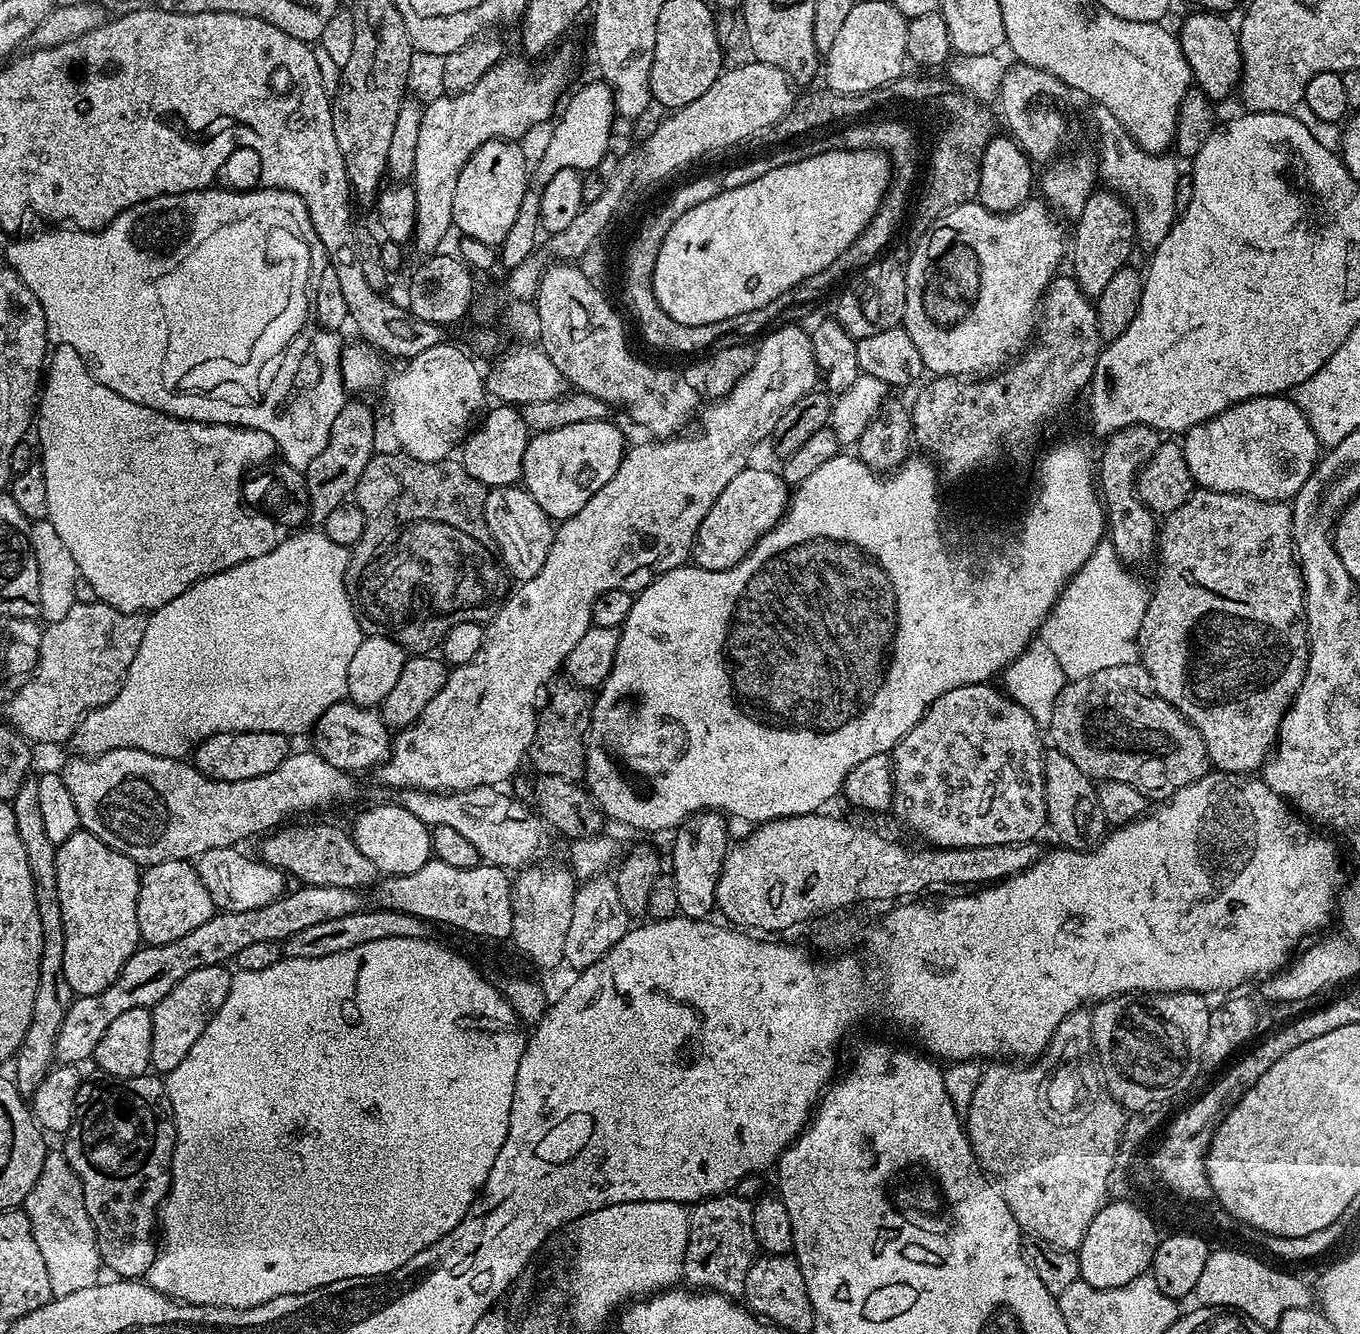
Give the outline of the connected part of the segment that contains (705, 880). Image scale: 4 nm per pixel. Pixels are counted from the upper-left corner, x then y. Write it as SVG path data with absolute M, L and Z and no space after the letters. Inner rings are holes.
M707 810L691 817L675 833L676 841L672 844L672 868L670 874L674 878L674 882L678 886L678 906L680 907L679 915L690 918L691 920L702 920L711 917L716 908L716 883L720 877L720 871L724 865L724 857L730 851L730 843L728 844L728 824L721 813L709 812Z

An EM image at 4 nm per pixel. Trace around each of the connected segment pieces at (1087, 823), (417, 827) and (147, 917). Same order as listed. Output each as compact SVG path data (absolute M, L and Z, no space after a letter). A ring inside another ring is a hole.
M1055 750L1044 753L1044 793L1046 794L1047 827L1056 831L1061 845L1073 850L1084 850L1089 847L1087 836L1093 836L1093 841L1104 839L1110 825L1105 819L1099 805L1097 785L1091 776L1086 775L1066 754Z
M399 802L393 804L376 804L368 808L350 827L350 835L358 850L374 862L381 873L401 876L414 874L414 870L422 870L426 862L433 859L432 834L429 825L423 824L410 810L406 810Z
M167 860L143 869L138 890L136 921L140 939L145 945L165 944L190 934L194 926L202 926L214 915L212 895L200 881L195 867L187 860Z

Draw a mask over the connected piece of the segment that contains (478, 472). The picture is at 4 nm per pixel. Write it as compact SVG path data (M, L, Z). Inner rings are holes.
M496 406L496 409L486 416L479 421L480 429L476 428L463 441L462 463L466 474L470 474L470 478L478 478L478 482L482 482L489 489L515 485L521 479L522 458L526 454L530 429L521 413L512 406Z

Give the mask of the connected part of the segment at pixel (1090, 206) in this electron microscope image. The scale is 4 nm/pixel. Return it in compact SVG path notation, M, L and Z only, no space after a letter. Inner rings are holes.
M1111 190L1100 191L1093 191L1089 196L1082 214L1075 221L1076 241L1070 244L1071 275L1090 298L1100 296L1102 290L1106 290L1106 282L1110 282L1110 278L1129 263L1132 244L1137 243L1136 220L1124 197Z

